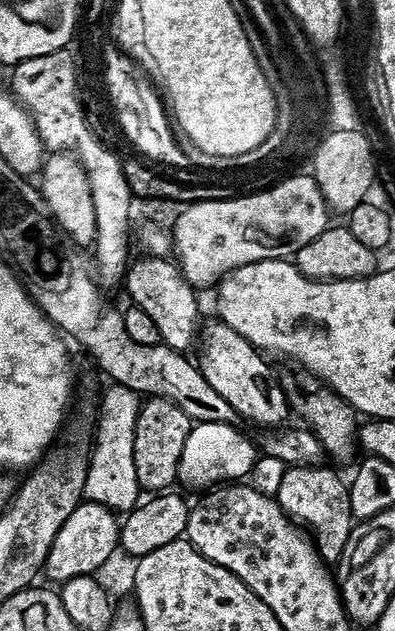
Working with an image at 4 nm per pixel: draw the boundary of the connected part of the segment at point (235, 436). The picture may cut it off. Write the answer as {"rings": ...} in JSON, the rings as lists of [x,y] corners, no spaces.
{"rings":[[[199,421],[191,424],[190,434],[184,439],[184,451],[180,455],[178,481],[190,489],[209,491],[223,483],[238,483],[249,478],[246,476],[252,468],[252,486],[262,494],[275,496],[280,489],[280,482],[287,466],[282,460],[266,454],[261,454],[260,459],[254,464],[255,442],[253,445],[244,434],[237,433],[234,427],[233,424],[224,421]]]}

